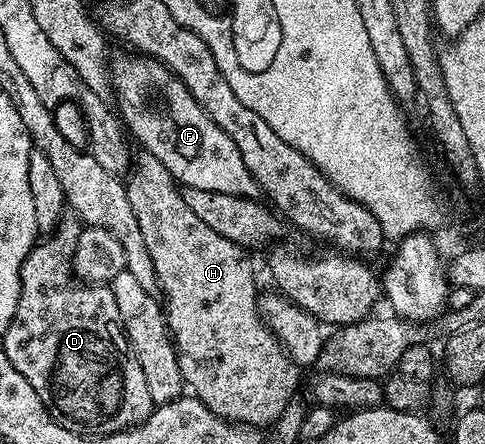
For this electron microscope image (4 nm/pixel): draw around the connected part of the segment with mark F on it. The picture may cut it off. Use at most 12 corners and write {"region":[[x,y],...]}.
{"region":[[152,56],[111,57],[119,117],[177,185],[260,200],[234,138]]}

